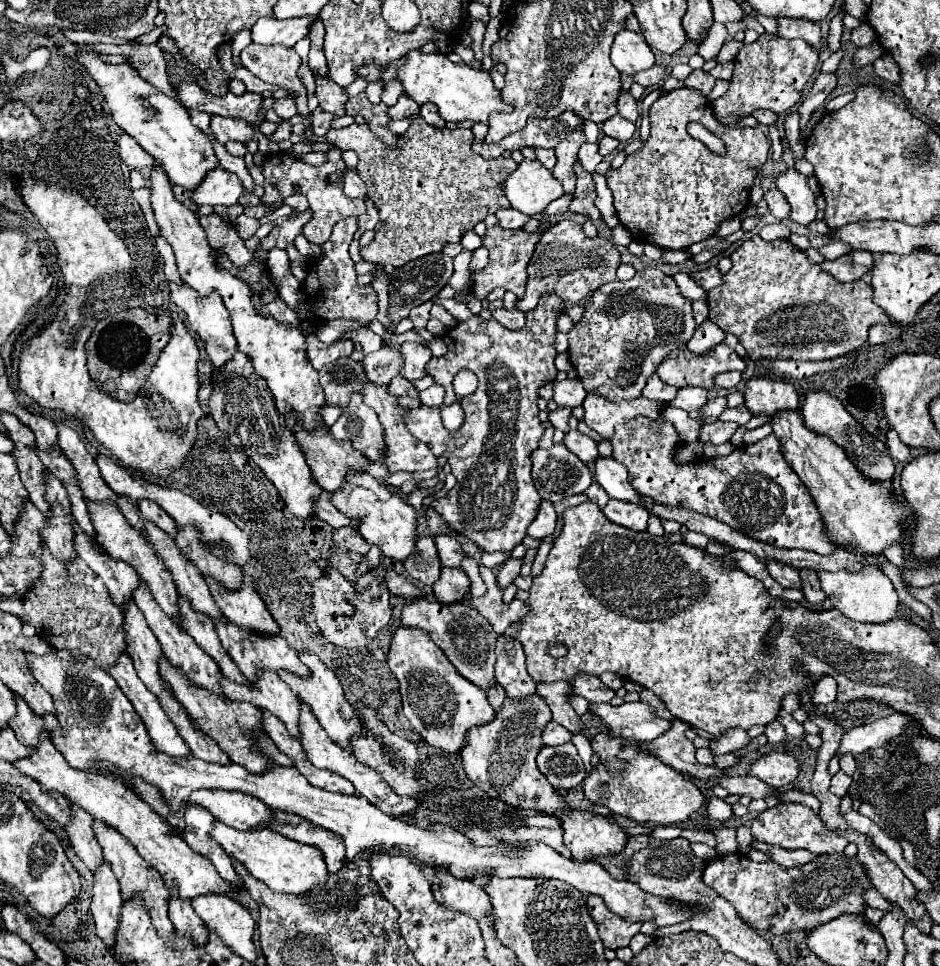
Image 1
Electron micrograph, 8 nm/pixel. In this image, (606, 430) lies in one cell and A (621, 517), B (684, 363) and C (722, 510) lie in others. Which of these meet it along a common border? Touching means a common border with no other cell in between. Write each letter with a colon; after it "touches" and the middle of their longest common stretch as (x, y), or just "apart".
A: apart
B: apart
C: touches (631, 420)

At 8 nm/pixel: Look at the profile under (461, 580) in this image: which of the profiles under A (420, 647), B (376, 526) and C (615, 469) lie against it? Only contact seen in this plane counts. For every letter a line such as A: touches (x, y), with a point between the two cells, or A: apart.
A: apart
B: apart
C: apart

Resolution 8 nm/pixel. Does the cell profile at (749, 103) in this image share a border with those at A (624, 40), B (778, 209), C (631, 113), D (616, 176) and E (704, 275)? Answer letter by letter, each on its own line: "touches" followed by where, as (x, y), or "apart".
A: apart
B: apart
C: apart
D: touches (712, 110)
E: apart

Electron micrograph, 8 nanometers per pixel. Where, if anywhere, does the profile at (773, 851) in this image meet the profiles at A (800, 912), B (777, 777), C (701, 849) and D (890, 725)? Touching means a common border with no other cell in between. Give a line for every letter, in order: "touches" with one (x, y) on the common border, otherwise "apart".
A: touches (792, 866)
B: apart
C: apart
D: apart

